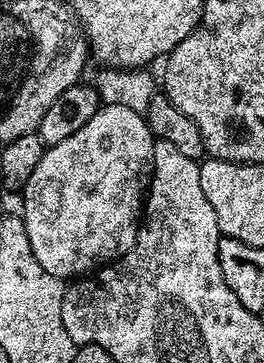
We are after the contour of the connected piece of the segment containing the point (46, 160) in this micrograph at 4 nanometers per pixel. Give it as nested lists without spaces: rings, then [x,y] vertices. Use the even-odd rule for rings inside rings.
[[[104,104],[96,111],[94,118],[90,118],[90,122],[86,122],[86,126],[82,126],[82,130],[70,134],[70,138],[66,138],[63,142],[45,147],[42,162],[38,162],[34,174],[30,174],[30,182],[26,182],[26,186],[22,189],[22,197],[24,196],[22,215],[26,226],[26,234],[30,238],[30,250],[34,250],[34,258],[38,258],[38,262],[42,262],[42,270],[46,270],[46,274],[54,274],[59,280],[68,282],[73,278],[83,277],[111,261],[119,260],[121,256],[125,256],[136,245],[136,234],[140,230],[142,209],[148,185],[152,182],[155,145],[156,140],[151,130],[148,129],[148,121],[141,113],[126,110],[126,106]]]

